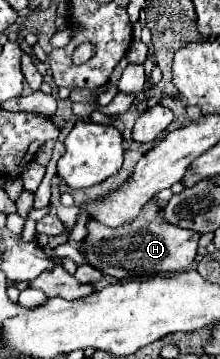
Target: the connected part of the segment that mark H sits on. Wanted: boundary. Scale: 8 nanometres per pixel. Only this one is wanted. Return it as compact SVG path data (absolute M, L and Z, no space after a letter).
M151 199L141 213L131 221L123 223L115 229L89 219L87 235L81 243L81 253L87 263L99 269L105 275L115 279L139 277L139 275L153 275L165 271L183 271L189 269L197 255L197 241L199 233L191 233L189 229L179 229L161 217L161 205L157 199Z

